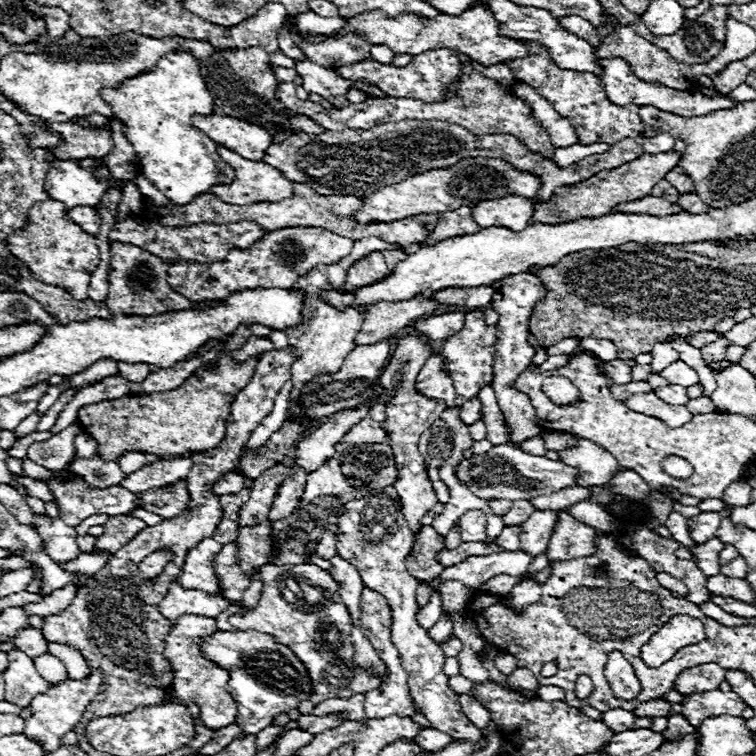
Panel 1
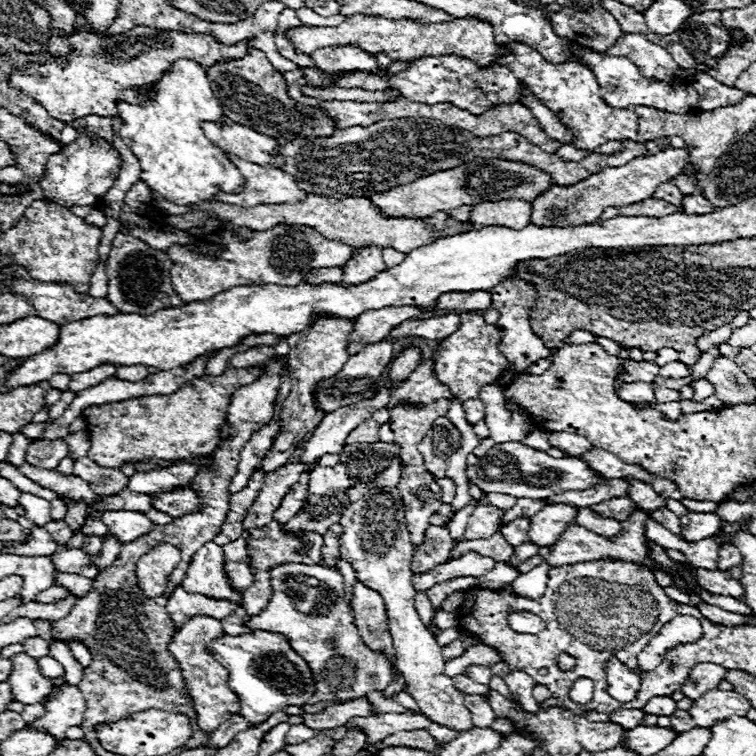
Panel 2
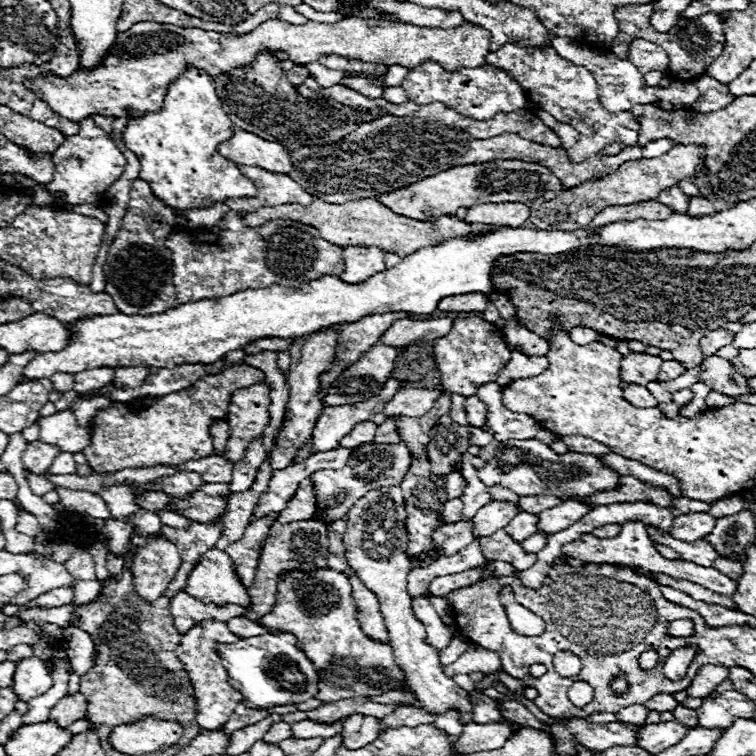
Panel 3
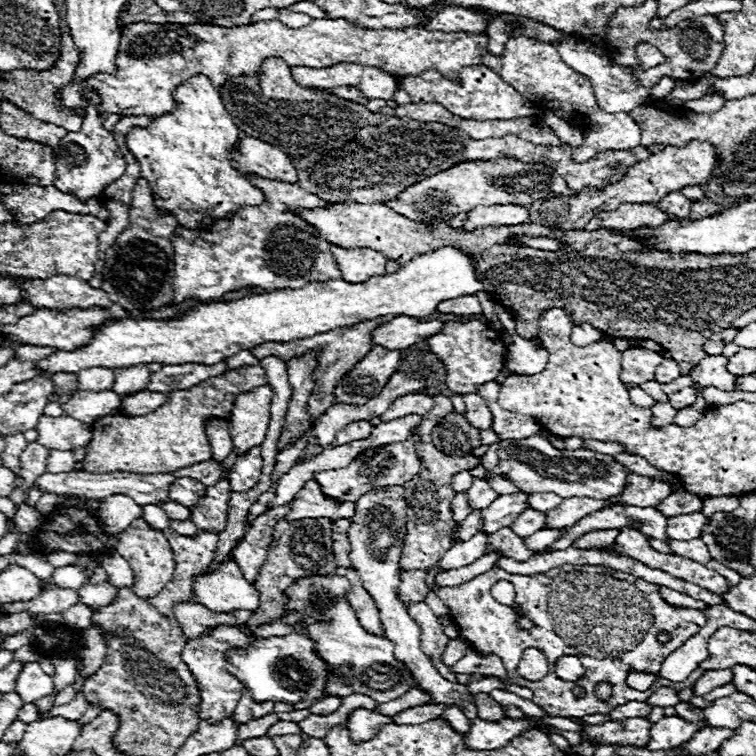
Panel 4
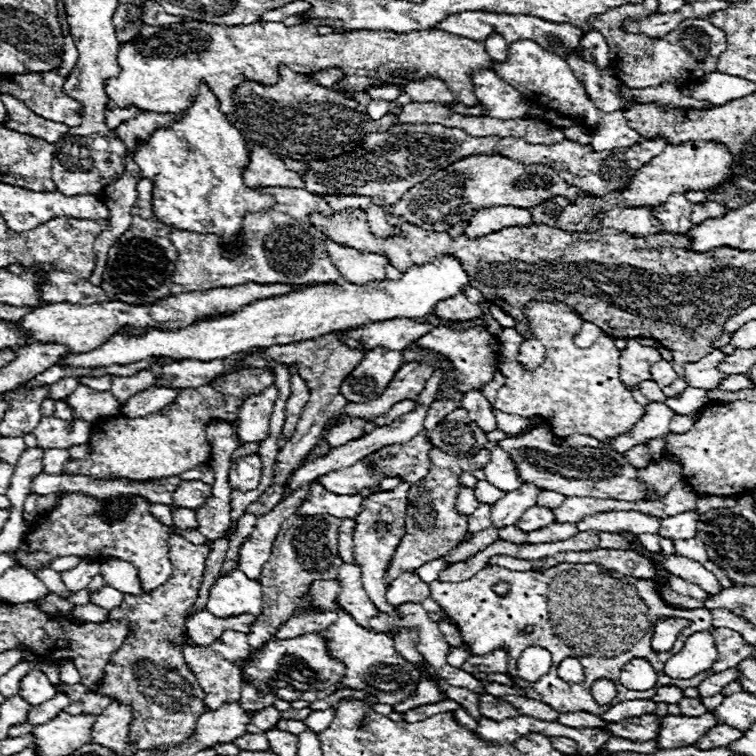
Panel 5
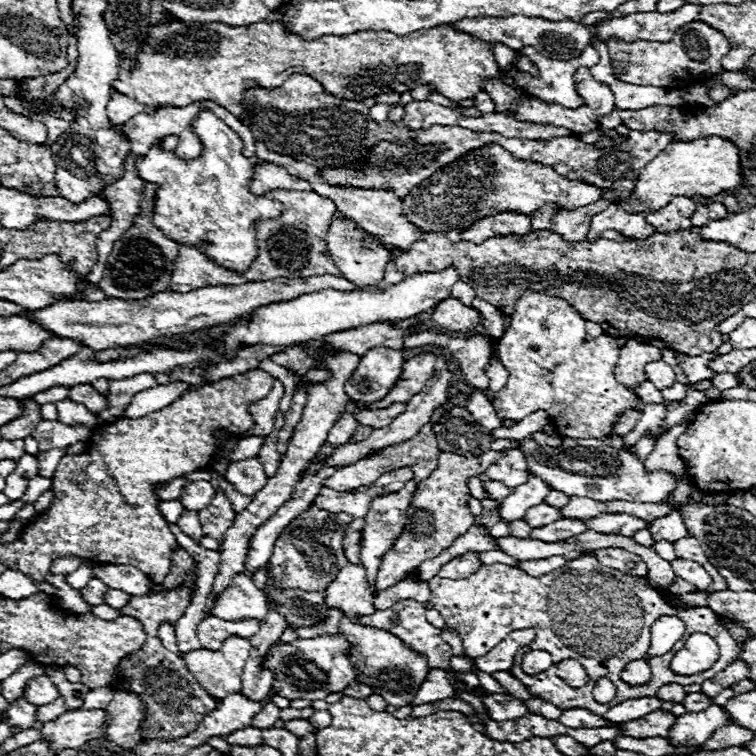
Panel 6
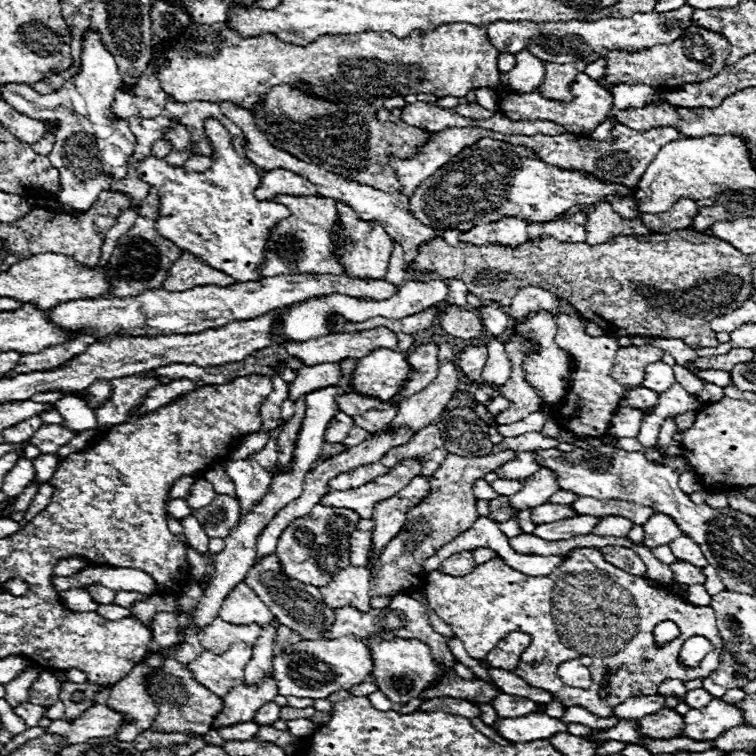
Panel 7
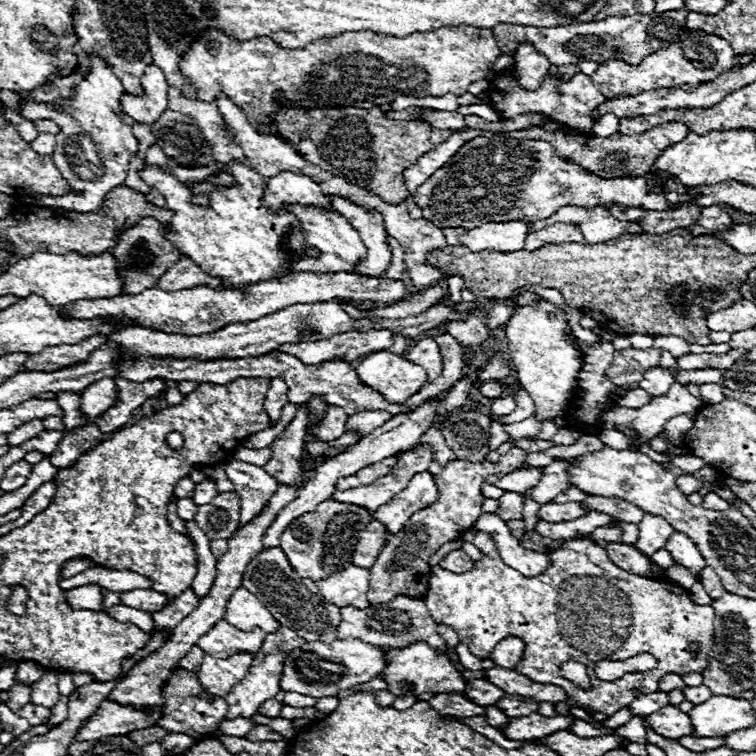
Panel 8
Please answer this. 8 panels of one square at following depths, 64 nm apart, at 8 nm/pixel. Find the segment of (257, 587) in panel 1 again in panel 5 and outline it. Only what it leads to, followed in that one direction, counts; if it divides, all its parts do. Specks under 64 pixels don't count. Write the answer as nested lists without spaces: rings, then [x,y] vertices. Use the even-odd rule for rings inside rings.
[[[328,514],[320,516],[292,516],[280,528],[276,542],[272,546],[270,560],[264,564],[264,572],[258,582],[264,590],[264,614],[252,624],[252,634],[248,642],[252,650],[260,650],[266,642],[274,638],[280,626],[290,618],[288,608],[294,608],[294,602],[300,594],[310,590],[314,580],[332,580],[338,574],[338,568],[344,560],[338,554],[338,528],[344,518],[332,518]]]

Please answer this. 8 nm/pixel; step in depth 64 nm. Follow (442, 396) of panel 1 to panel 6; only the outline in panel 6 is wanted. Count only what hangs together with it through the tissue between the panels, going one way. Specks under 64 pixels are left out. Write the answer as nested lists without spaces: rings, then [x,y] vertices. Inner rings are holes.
[[[396,402],[396,404],[388,406],[388,408],[382,408],[382,410],[364,410],[364,412],[356,414],[356,420],[362,426],[368,426],[372,430],[380,430],[380,428],[388,426],[402,410],[404,410],[404,404]]]

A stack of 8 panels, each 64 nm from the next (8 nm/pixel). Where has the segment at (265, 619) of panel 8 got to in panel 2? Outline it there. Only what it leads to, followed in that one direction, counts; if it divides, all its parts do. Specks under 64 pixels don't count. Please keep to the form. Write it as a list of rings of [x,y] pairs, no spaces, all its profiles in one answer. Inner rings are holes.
[[[214,542],[204,544],[192,558],[184,578],[184,590],[192,590],[192,594],[204,594],[214,600],[230,600],[236,604],[242,602],[242,594],[232,588],[224,572],[222,546]]]

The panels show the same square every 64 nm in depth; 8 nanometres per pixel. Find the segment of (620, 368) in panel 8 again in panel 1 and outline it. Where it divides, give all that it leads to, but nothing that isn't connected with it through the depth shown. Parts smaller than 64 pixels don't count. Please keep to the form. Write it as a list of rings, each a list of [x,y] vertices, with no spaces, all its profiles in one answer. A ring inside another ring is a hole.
[[[636,364],[636,366],[632,366],[630,370],[632,370],[632,374],[630,374],[632,382],[638,382],[638,380],[648,380],[648,376],[652,376],[652,374],[654,374],[650,364]]]

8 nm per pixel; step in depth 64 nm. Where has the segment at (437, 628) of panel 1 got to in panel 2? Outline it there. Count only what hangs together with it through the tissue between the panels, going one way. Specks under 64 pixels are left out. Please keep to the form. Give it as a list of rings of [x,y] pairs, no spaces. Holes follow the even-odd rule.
[[[442,610],[442,612],[436,614],[436,626],[442,628],[442,630],[452,628],[452,626],[458,626],[458,618],[456,618],[454,612],[444,612],[444,610]]]

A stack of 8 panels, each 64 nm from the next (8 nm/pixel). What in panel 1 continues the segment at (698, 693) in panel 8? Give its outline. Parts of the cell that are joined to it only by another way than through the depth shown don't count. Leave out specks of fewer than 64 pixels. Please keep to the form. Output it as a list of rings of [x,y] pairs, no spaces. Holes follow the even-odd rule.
[[[682,714],[670,716],[668,722],[670,722],[670,726],[668,726],[666,734],[668,734],[668,740],[670,740],[670,742],[676,740],[676,738],[680,738],[680,736],[684,736],[684,734],[688,734],[688,732],[692,732],[692,728],[694,728]]]

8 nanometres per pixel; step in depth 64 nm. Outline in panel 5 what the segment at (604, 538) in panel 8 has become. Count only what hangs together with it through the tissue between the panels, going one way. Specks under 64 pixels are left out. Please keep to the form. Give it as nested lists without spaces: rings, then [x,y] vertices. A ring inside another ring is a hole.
[[[608,512],[608,514],[594,514],[592,518],[584,518],[578,522],[580,532],[596,530],[596,532],[618,532],[618,534],[642,534],[650,532],[656,534],[660,528],[660,518],[648,518],[646,514],[636,512]]]

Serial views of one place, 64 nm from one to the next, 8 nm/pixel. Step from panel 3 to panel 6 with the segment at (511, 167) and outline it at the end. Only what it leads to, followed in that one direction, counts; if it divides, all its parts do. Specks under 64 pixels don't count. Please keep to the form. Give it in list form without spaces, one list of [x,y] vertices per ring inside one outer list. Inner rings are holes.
[[[486,144],[460,156],[456,162],[444,166],[432,174],[432,178],[426,178],[416,186],[416,190],[404,198],[404,214],[428,232],[448,232],[456,228],[468,230],[476,220],[500,212],[532,216],[544,204],[574,210],[600,200],[604,192],[604,188],[596,188],[588,182],[568,180],[540,162],[518,160],[500,144]]]

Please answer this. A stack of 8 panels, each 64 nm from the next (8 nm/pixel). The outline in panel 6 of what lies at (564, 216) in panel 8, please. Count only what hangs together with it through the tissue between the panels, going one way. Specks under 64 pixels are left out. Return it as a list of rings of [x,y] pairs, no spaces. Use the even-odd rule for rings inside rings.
[[[610,204],[600,214],[592,216],[590,222],[590,242],[598,240],[604,230],[616,230],[628,238],[648,238],[654,234],[654,226],[650,226],[644,214],[628,214],[622,208]]]

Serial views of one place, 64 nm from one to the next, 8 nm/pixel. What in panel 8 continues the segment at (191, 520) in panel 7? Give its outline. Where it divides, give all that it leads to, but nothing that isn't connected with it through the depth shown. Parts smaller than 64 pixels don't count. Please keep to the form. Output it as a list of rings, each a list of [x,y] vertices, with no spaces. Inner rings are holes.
[[[188,522],[188,534],[190,538],[196,542],[196,554],[198,554],[198,574],[192,582],[192,590],[196,594],[196,598],[204,598],[210,588],[212,582],[216,580],[216,558],[210,552],[210,540],[206,538],[206,534],[196,526],[196,522]]]

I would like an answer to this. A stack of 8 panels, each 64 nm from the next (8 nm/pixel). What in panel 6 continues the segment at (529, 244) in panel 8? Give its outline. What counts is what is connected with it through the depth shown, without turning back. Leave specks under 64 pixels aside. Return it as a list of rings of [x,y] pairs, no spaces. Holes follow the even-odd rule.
[[[598,200],[594,204],[576,208],[576,210],[558,210],[554,212],[552,206],[544,206],[532,216],[530,230],[550,230],[560,234],[568,242],[582,242],[588,234],[588,224],[592,214],[598,214],[604,210],[606,200]]]

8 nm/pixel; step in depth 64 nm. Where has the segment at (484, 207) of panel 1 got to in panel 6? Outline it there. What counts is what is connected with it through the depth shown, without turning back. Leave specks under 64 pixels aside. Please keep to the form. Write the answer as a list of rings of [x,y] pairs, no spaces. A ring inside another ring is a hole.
[[[504,212],[504,214],[496,214],[492,218],[482,218],[476,220],[474,226],[470,226],[468,230],[464,230],[460,234],[462,240],[466,242],[474,242],[480,244],[488,238],[494,236],[526,236],[530,230],[530,218],[516,214],[516,212]]]

